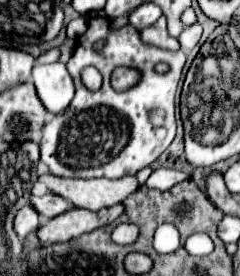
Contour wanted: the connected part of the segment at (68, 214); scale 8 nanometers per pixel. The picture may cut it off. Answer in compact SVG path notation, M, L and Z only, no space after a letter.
M122 205L100 209L98 213L86 211L86 209L68 209L58 217L48 219L42 223L36 231L40 245L52 245L70 241L74 237L80 237L82 233L90 233L98 227L104 227L108 223L114 223L122 215Z

